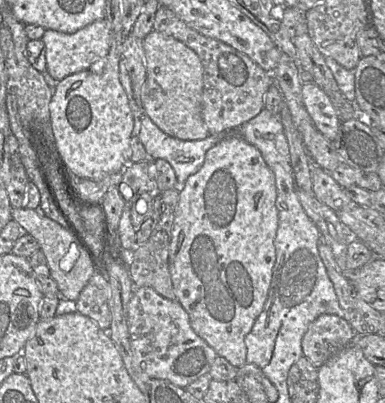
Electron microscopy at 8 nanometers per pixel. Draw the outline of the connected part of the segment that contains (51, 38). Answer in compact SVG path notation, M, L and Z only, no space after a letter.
M105 18L96 20L71 34L47 29L41 39L45 45L47 71L56 81L89 70L90 66L99 58L108 56L111 47L109 22Z

